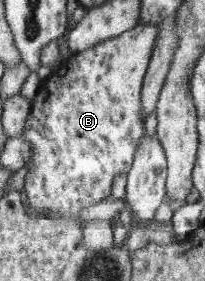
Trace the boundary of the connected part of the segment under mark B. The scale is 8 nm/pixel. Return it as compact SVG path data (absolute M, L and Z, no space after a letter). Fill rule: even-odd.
M158 24L135 26L133 30L83 52L73 53L41 86L45 96L32 101L23 136L31 142L28 174L24 179L25 199L37 212L48 211L55 217L79 219L82 208L95 205L111 195L111 184L116 174L125 173L136 162L137 147L144 139L145 111L141 92L155 50L160 28Z

